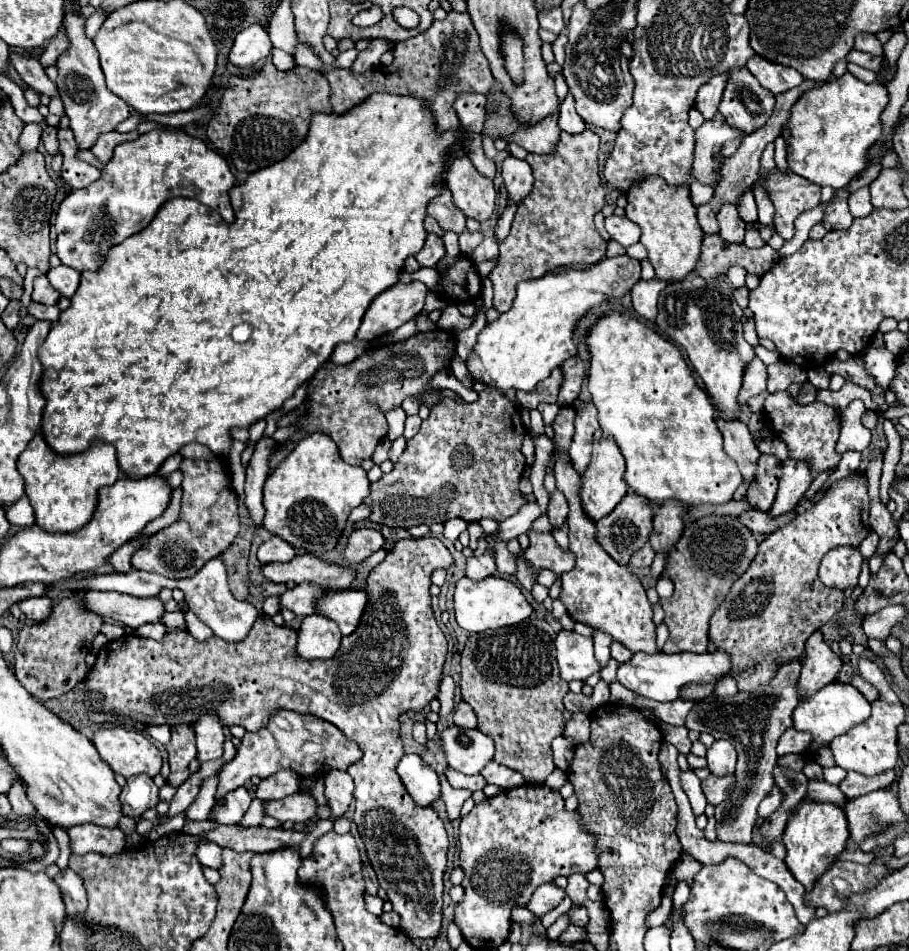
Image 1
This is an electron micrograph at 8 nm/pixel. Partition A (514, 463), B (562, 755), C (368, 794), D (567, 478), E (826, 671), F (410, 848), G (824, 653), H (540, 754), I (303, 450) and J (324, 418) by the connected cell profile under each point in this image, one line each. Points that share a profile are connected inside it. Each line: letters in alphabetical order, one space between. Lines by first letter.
A
B
C F
D
E G
H
I
J

